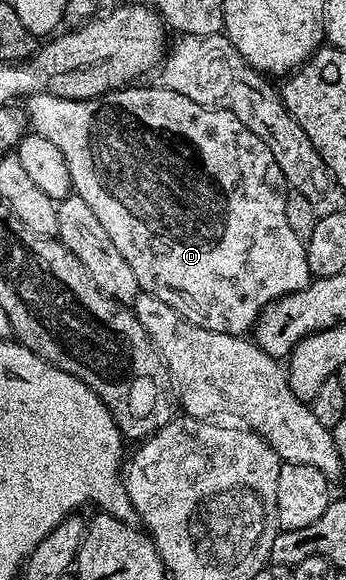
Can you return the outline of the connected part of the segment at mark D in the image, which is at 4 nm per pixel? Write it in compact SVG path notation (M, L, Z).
M130 84L122 90L111 90L108 94L101 94L95 98L67 98L63 99L54 94L30 94L28 97L27 106L27 122L31 127L32 133L40 134L43 140L51 140L51 144L55 144L55 148L59 148L59 152L63 152L63 156L67 160L67 168L71 172L71 180L73 181L73 190L83 200L87 200L87 208L91 208L91 212L95 212L95 216L99 220L99 224L103 224L103 228L107 228L107 236L111 236L111 241L114 242L115 248L119 248L119 256L123 256L123 260L127 260L127 264L131 264L131 272L135 272L135 276L139 280L141 290L144 293L155 296L159 300L163 300L163 304L171 304L171 308L175 308L175 312L179 312L191 324L195 324L199 328L207 328L211 332L223 332L224 334L235 334L245 336L252 331L254 324L257 323L257 317L265 311L265 307L271 302L275 302L288 294L299 292L307 282L307 271L305 268L305 248L297 241L295 232L291 232L287 228L287 216L283 216L283 179L281 169L273 165L273 157L271 152L265 148L262 142L258 142L256 136L249 133L246 126L241 125L238 118L234 118L231 112L226 110L211 110L203 108L194 102L186 102L181 94L172 92L163 92L160 85L141 86L145 84Z

